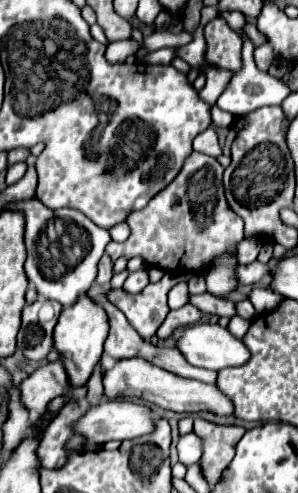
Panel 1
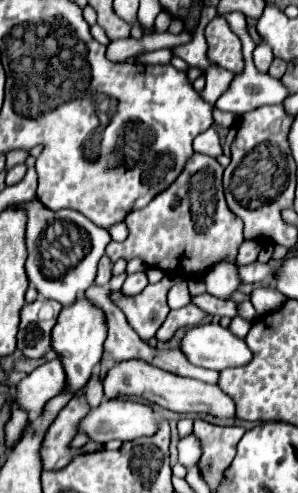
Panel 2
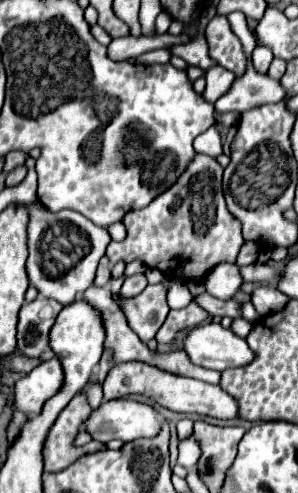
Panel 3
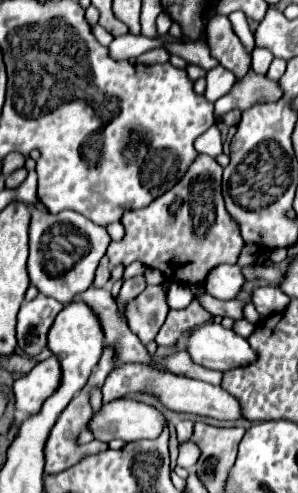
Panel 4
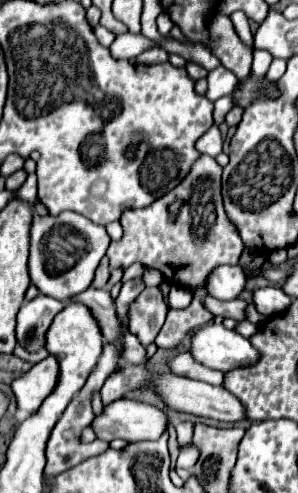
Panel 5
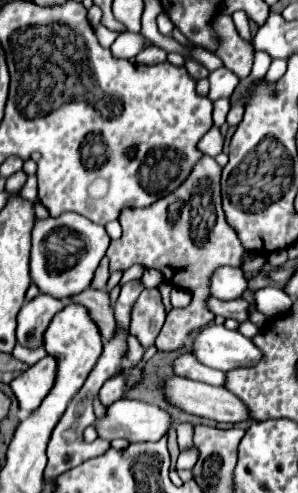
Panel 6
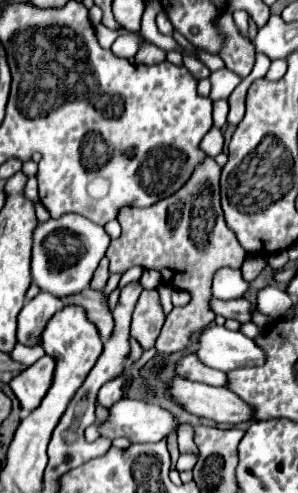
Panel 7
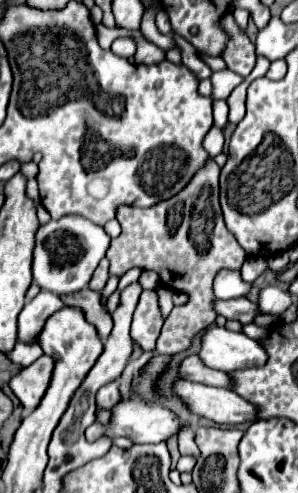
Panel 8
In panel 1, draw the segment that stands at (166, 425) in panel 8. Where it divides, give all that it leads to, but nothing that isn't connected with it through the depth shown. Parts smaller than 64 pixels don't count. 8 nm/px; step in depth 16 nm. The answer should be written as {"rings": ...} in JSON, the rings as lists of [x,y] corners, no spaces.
{"rings":[[[102,400],[72,424],[72,430],[94,444],[104,444],[108,440],[130,440],[150,434],[154,420],[154,414],[144,406],[124,400]]]}

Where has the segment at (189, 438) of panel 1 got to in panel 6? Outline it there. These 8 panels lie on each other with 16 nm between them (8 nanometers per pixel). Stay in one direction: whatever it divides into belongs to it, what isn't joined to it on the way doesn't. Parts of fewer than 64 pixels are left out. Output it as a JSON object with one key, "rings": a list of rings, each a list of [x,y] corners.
{"rings":[[[196,448],[182,450],[180,458],[176,462],[176,468],[180,468],[180,470],[192,470],[192,466],[196,464],[196,460],[198,460],[198,450]]]}

